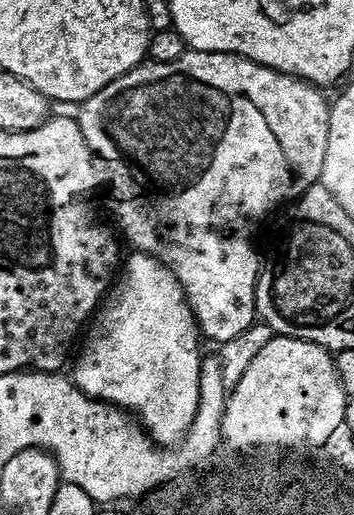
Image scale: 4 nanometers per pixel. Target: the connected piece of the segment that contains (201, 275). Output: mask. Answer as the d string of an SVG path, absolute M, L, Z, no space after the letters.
M185 50L174 62L158 62L148 60L141 62L137 68L114 78L98 94L90 94L79 105L78 123L82 130L82 138L86 138L86 146L98 161L102 169L102 180L108 183L108 200L112 203L112 212L120 223L119 231L133 245L137 252L147 252L162 261L174 274L174 278L182 286L184 297L188 300L188 308L196 319L196 327L200 329L205 341L217 340L224 344L227 340L236 340L252 323L257 323L256 315L256 283L262 267L262 252L256 249L252 235L263 216L268 216L279 204L299 200L308 188L317 183L324 175L324 159L326 158L326 138L328 137L329 97L324 97L319 87L300 80L285 72L274 70L270 66L262 66L245 56L235 56L232 52L198 52Z

